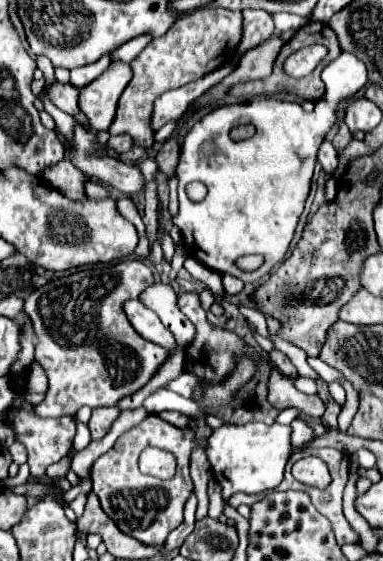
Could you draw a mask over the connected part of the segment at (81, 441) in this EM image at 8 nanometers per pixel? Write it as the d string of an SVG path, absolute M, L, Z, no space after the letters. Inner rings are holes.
M77 420L77 436L75 436L75 442L73 442L75 452L81 452L83 448L87 448L89 442L91 442L91 436L89 436L89 428L87 428L87 424L83 424L83 422Z

